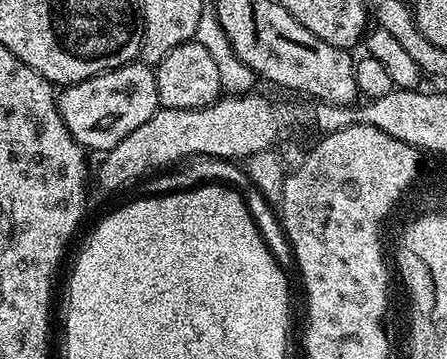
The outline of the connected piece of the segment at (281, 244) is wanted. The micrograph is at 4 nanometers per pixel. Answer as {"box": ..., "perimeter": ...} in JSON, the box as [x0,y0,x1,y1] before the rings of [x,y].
{"box":[151,155,296,269],"perimeter":[[[202,155],[187,160],[183,164],[183,167],[184,175],[180,171],[173,170],[171,172],[171,174],[173,173],[172,176],[164,173],[159,177],[153,178],[151,180],[151,182],[153,181],[153,192],[168,193],[173,189],[191,189],[205,183],[221,183],[223,187],[232,188],[232,190],[240,194],[246,201],[246,205],[250,209],[250,217],[254,217],[254,221],[258,225],[258,233],[262,233],[262,241],[266,241],[266,245],[270,249],[274,261],[278,261],[278,265],[285,269],[295,268],[296,256],[292,253],[292,246],[288,240],[288,234],[284,232],[284,224],[280,221],[277,208],[273,204],[268,203],[266,197],[259,191],[258,186],[248,176],[247,170],[239,162],[230,159],[215,159],[209,155]]]}

